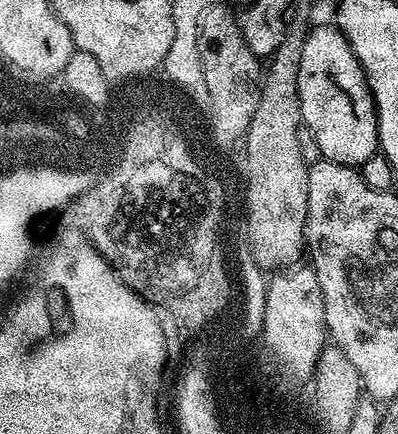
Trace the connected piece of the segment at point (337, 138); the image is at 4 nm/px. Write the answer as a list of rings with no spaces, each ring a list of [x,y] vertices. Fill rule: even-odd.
[[[333,24],[313,26],[309,30],[298,67],[298,100],[301,101],[303,126],[314,137],[325,160],[356,169],[369,157],[377,154],[380,146],[380,126],[376,123],[376,102],[373,101],[372,91],[368,88],[368,78],[365,77],[352,46]]]

